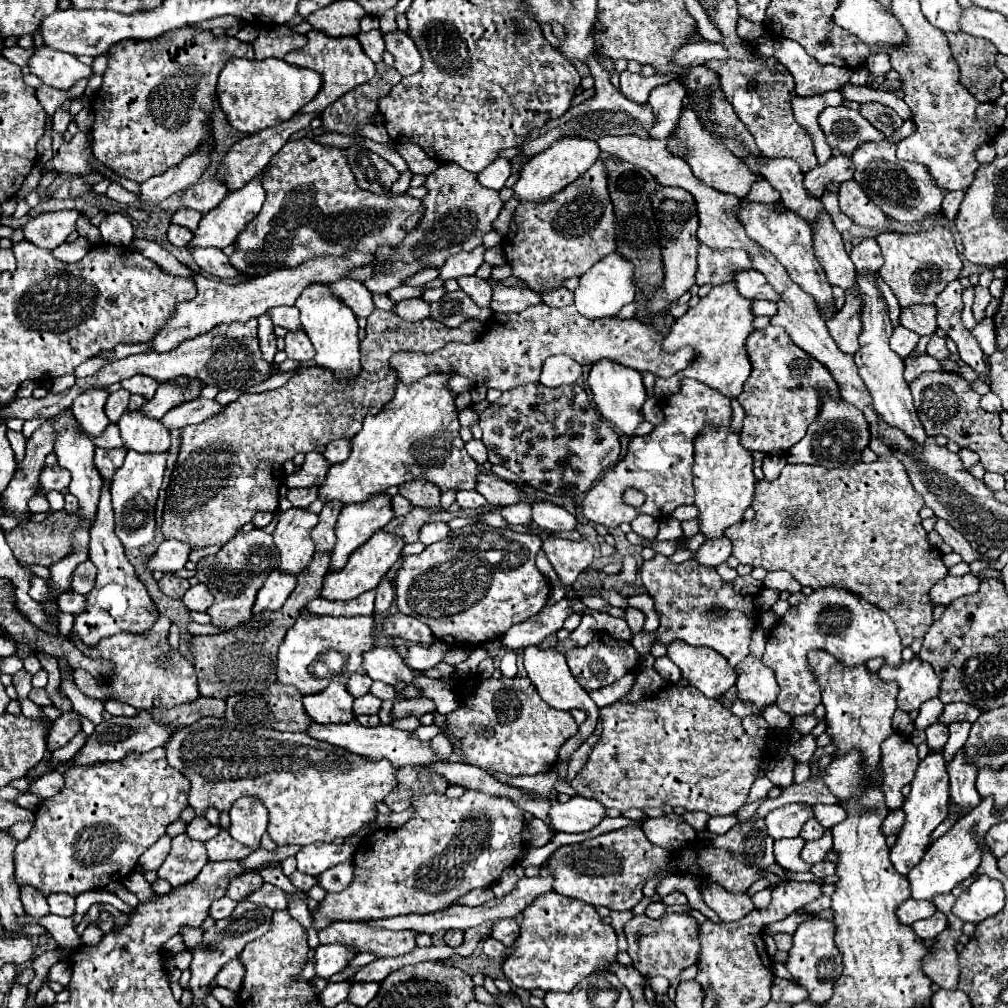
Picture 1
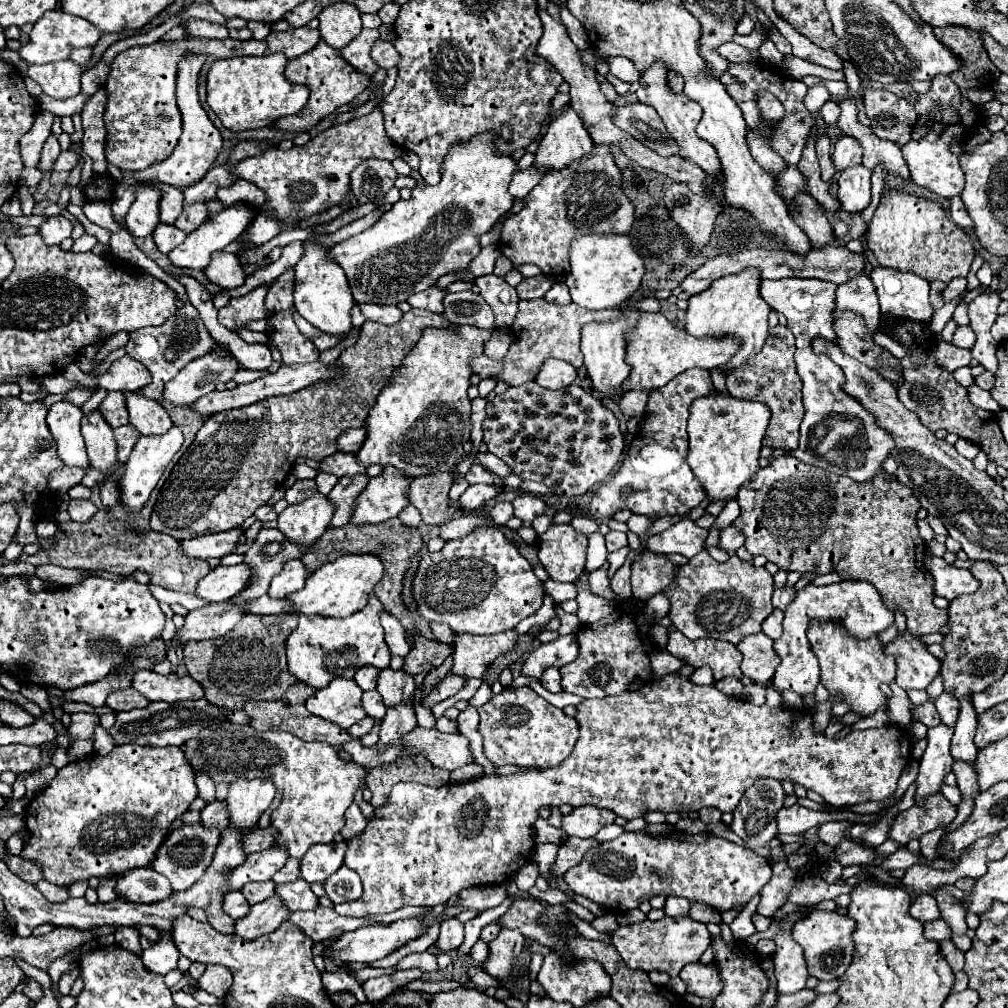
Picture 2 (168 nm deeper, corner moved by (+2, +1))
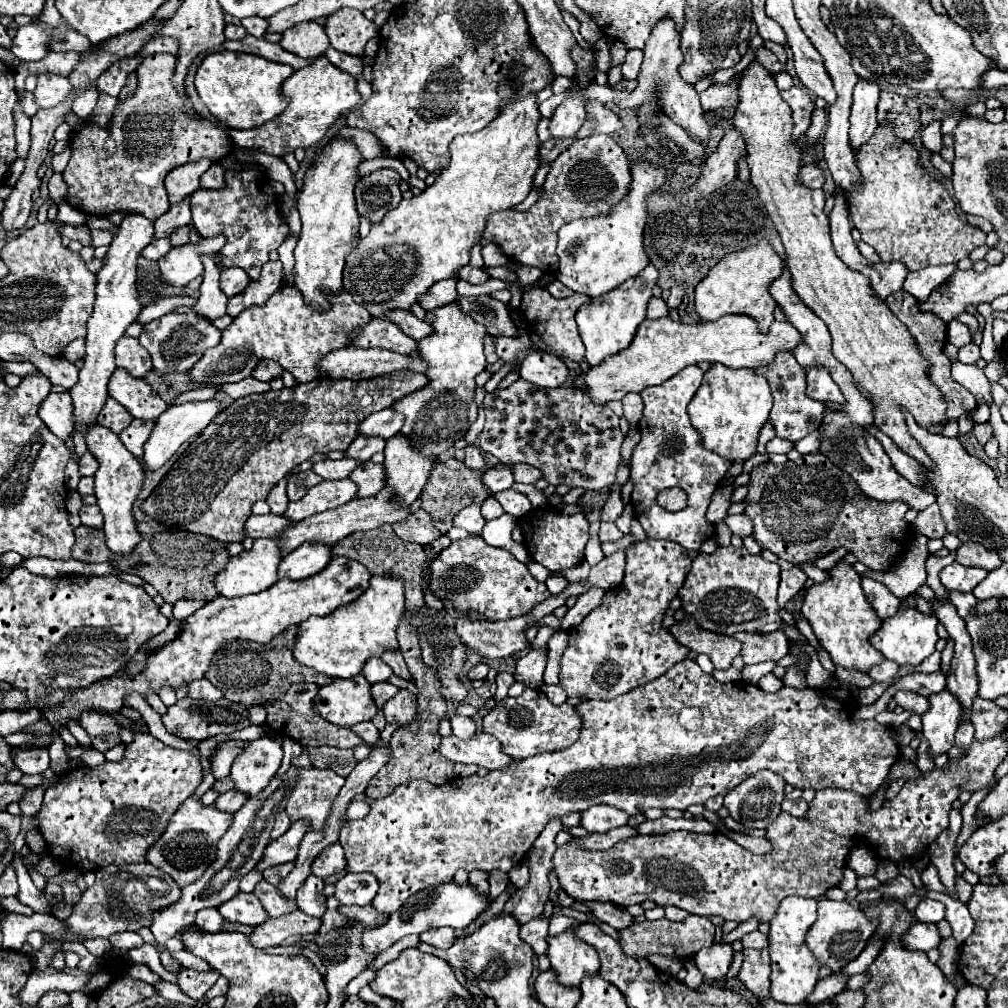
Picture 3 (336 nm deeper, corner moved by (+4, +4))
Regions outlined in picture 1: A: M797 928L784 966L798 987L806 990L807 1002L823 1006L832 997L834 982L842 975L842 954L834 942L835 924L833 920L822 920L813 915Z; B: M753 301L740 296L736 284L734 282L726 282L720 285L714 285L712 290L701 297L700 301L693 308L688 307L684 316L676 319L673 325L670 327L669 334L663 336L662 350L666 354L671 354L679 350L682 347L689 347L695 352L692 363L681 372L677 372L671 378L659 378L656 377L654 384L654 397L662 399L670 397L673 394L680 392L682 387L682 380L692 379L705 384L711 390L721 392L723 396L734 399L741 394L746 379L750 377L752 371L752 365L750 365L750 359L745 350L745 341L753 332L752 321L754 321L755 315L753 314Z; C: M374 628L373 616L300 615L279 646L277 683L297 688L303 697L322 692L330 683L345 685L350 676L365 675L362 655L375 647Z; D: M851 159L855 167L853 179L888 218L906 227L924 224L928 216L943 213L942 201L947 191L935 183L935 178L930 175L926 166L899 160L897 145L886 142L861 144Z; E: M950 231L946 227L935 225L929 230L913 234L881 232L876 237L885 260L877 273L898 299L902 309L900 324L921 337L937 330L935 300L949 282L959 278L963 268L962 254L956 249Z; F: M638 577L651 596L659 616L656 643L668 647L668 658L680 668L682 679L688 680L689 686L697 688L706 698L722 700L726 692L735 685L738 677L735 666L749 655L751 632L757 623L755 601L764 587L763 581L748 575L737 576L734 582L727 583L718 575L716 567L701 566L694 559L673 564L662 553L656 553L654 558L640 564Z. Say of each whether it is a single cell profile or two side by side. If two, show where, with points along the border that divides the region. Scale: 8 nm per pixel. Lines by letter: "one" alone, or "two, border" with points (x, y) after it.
A: one
B: one
C: one
D: one
E: two, border (934, 304), (914, 304), (902, 309)
F: two, border (668, 647), (675, 639), (681, 639), (695, 646), (711, 647), (718, 651), (734, 667)

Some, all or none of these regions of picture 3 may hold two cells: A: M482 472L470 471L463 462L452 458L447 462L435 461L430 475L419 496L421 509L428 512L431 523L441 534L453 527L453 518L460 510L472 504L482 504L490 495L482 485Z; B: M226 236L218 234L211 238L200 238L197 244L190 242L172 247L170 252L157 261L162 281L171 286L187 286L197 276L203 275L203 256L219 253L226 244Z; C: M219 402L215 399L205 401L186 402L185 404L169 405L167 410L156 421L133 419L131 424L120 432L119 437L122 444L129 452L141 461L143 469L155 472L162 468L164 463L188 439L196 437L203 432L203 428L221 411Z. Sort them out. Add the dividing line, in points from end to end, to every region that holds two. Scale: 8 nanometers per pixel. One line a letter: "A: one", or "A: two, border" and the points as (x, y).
A: one
B: one
C: two, border (155, 421), (142, 445), (141, 460)

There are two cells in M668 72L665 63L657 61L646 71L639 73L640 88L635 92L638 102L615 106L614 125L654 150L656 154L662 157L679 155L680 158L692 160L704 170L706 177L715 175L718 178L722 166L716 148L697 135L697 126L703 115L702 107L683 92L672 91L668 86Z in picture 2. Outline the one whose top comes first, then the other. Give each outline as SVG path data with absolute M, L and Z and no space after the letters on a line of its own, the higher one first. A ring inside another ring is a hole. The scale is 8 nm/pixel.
M657 61L646 71L639 73L640 88L635 92L637 100L656 109L656 113L662 118L669 135L679 146L680 158L692 160L696 166L700 166L701 170L704 170L706 177L710 178L710 175L715 175L715 178L718 178L722 166L716 148L697 135L697 126L703 115L702 107L696 100L688 98L683 92L675 93L672 91L671 87L668 86L668 72L665 63Z
M640 102L615 106L614 125L662 157L679 155L679 146L668 133L654 107Z

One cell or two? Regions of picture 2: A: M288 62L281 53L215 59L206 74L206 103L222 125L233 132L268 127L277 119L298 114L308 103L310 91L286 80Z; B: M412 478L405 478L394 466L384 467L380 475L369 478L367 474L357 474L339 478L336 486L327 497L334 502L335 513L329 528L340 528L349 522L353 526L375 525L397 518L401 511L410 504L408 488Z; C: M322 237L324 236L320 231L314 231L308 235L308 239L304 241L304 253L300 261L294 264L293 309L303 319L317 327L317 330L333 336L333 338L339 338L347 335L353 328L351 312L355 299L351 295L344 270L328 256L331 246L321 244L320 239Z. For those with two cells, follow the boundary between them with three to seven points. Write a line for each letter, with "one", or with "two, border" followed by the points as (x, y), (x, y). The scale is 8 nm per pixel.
A: one
B: two, border (369, 478), (355, 498), (352, 512), (348, 518), (349, 521)
C: one

